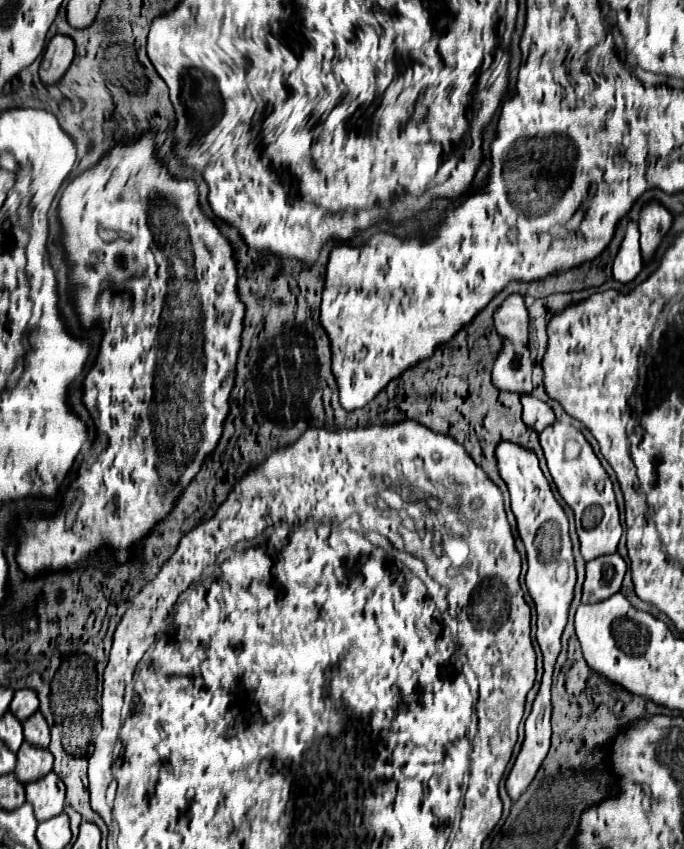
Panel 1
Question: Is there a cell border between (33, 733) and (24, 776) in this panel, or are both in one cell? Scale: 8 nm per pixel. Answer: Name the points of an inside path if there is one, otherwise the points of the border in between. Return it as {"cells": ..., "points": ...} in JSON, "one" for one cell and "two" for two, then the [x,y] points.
{"cells":"two","points":[[24,741],[27,741],[28,743],[31,743],[33,746],[36,747],[48,748]]}

